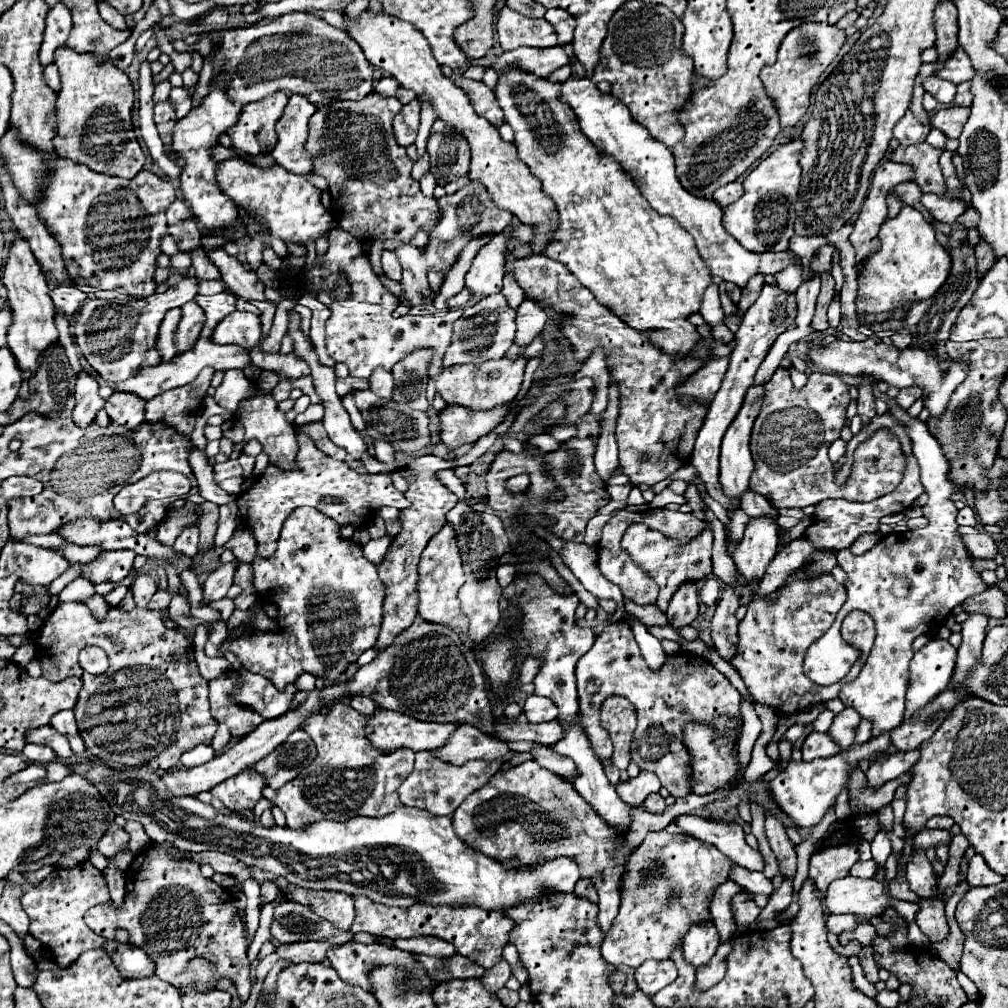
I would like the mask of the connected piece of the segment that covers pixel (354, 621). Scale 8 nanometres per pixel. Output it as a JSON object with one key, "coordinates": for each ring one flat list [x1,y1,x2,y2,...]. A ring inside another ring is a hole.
{"coordinates":[[296,508,282,526,278,550,270,558,258,556,252,562,252,568,256,592,262,598,266,594,278,608,278,632,274,632,276,640,266,638,272,636,272,632,252,628,238,636,228,636,224,646,220,646,220,656,226,652,236,654,242,668,266,676,278,690,284,690,286,684,294,684,304,672,328,682,336,682,362,652,376,646,386,588,378,578,378,568,364,558,358,544,340,536,340,526,332,518,320,514,316,508]]}

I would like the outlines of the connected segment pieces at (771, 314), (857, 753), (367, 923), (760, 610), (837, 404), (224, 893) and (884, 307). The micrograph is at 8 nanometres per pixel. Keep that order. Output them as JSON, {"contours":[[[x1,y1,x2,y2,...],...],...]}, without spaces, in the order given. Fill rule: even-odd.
{"contours":[[[764,286,760,298,748,308,748,312,742,318,740,328,736,330,736,346,730,354,730,366,728,372,722,380,722,386,718,390,718,394,714,396,708,414,704,418,704,426,700,428,700,434,696,438,696,446,692,452,690,462,696,466,696,470,700,472,708,492,712,498,716,498,726,510,730,510,734,506,734,500,726,498,720,484,718,484,718,458,720,458,720,442,724,432,728,430,728,426,732,424,732,420,736,418,738,410,740,410,740,402,744,402,744,394,748,392,748,386,754,384,754,374,760,366,760,362,764,360,764,354,768,354,772,342,788,328,792,326,796,318,796,296,794,294,784,294,780,288,776,286]],[[882,734,878,738,872,738,866,744,842,750,832,758,816,758,812,762,790,760,786,766,780,766,778,760,778,774,768,782,768,792,772,800,778,804,778,808,784,814,788,814,798,828,810,828,822,820,826,810,836,802,840,790,848,786,850,770,856,768,860,760,868,760,874,752,884,752,888,746,890,746,890,736]],[[352,896,356,918,352,924,352,932,370,932,374,936,384,936,390,940,398,938,416,938,416,936,436,936,450,944,454,944,460,956,470,958,472,962,480,964,482,968,492,968,500,962,502,950,508,944,508,934,514,926,512,918,506,914,496,914,490,910,476,910,476,906,452,908,452,906,428,906,428,904,414,904,408,908,398,906,384,906,372,902,364,896]],[[822,574,814,580,792,580,774,602,758,598,748,606,738,628,738,648,730,666,742,676,756,702,774,706,784,714,794,714,802,706,828,702,840,694,842,682,828,688,818,686,804,676,802,662,808,646,830,628,844,602,846,588,830,574]],[[780,368,764,388,762,408,752,426,750,452,756,468,750,478,750,490,762,494,774,508,804,508,836,492,828,446,840,438,850,400,850,386,836,374,810,372,806,386,796,390,790,372],[772,406,790,408,772,410]],[[152,844,144,852,140,852,136,860,132,862,132,866,126,870,126,894,124,894,122,906,114,906,112,902,98,904,86,912,84,921,96,934,108,940,114,938,116,930,120,928,126,930,130,934,128,944,142,948,152,958,152,962,156,962,156,976,160,976,162,980,170,984,174,984,174,968,186,966,192,958,196,958,196,954,216,956,216,972,220,976,234,980,239,999,245,1003,250,994,250,968,246,958,248,944,244,940,244,924,242,924,242,918,238,916,238,908,234,900,236,900,234,892,204,878,196,862,174,860,168,856,166,846]],[[904,206,894,220,886,220,880,226,880,252,872,254,858,274,858,298,856,308,862,312,890,312,906,302,918,302,932,298,936,290,946,282,952,266,950,254,938,244,934,228,912,206]]]}

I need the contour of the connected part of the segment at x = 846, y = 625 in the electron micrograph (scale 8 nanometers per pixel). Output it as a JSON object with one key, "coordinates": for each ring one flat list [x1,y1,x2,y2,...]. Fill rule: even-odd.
{"coordinates":[[860,610,851,612,846,618,844,618,841,625,842,638,860,652,858,660,851,667,848,672,848,676,842,680,842,682,850,682,858,676,870,650,872,650,872,644,874,644,874,622,872,618]]}

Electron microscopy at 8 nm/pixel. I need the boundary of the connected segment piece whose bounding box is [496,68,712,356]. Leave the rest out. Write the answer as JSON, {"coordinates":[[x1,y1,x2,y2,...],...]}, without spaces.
{"coordinates":[[516,68,504,72,496,86,498,104,516,134,514,144,518,148,518,158,528,164,536,178,540,178,544,192,556,202,560,214,560,226,544,254,562,262,602,306,608,306,608,310,622,318,630,328,646,332,660,352,690,356,702,336,696,324,688,318,700,310,700,298,712,284,712,274,700,258,694,238,684,228,676,226,676,220,656,214,648,200,640,196,634,182,624,174,622,166,614,158,596,150,596,146,582,134,572,108,560,102,558,92,560,84]]}

